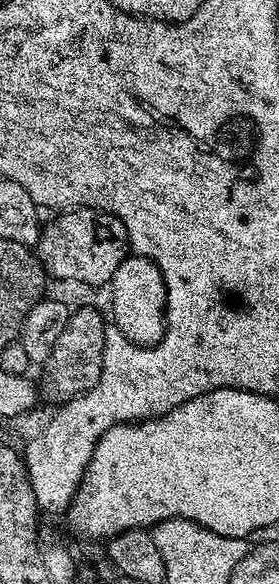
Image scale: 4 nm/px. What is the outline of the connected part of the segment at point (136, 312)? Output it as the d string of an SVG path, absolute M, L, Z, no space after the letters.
M128 255L120 267L116 267L116 275L112 275L108 286L108 309L114 312L113 328L119 329L122 334L134 345L147 347L158 344L162 334L166 332L166 284L162 273L147 257Z

